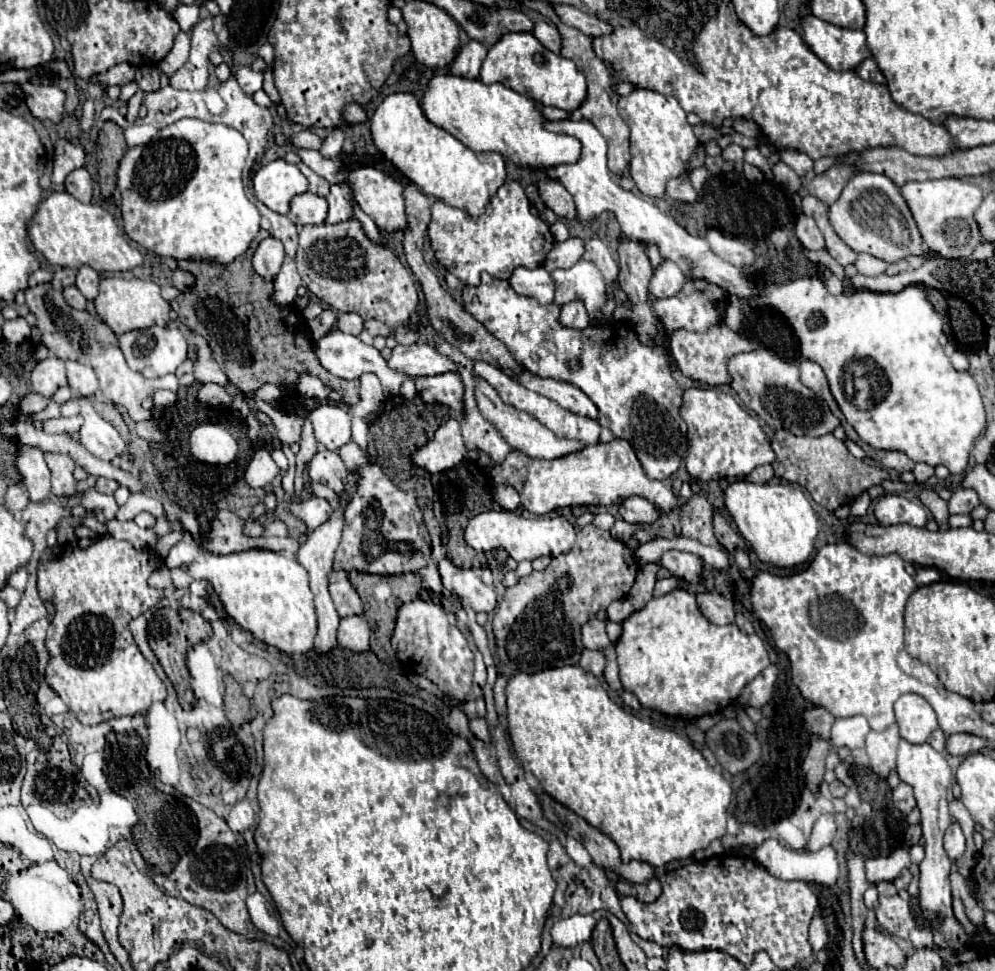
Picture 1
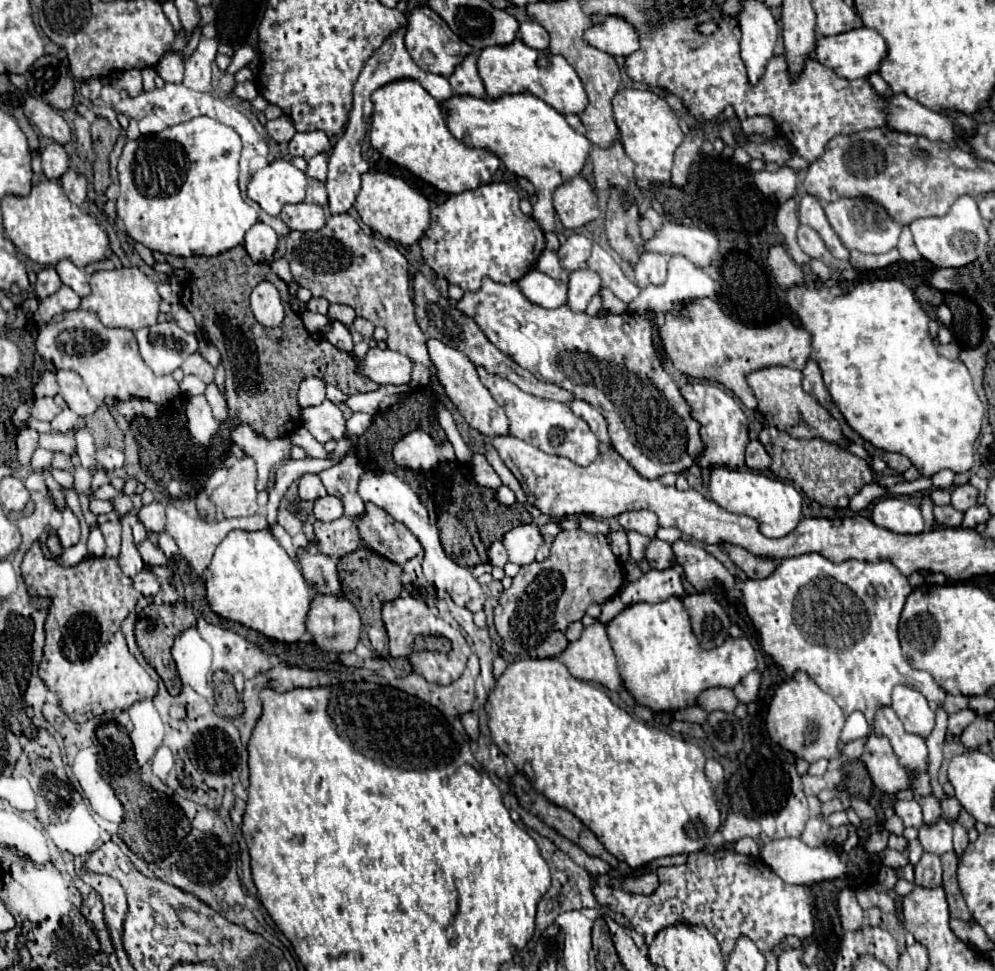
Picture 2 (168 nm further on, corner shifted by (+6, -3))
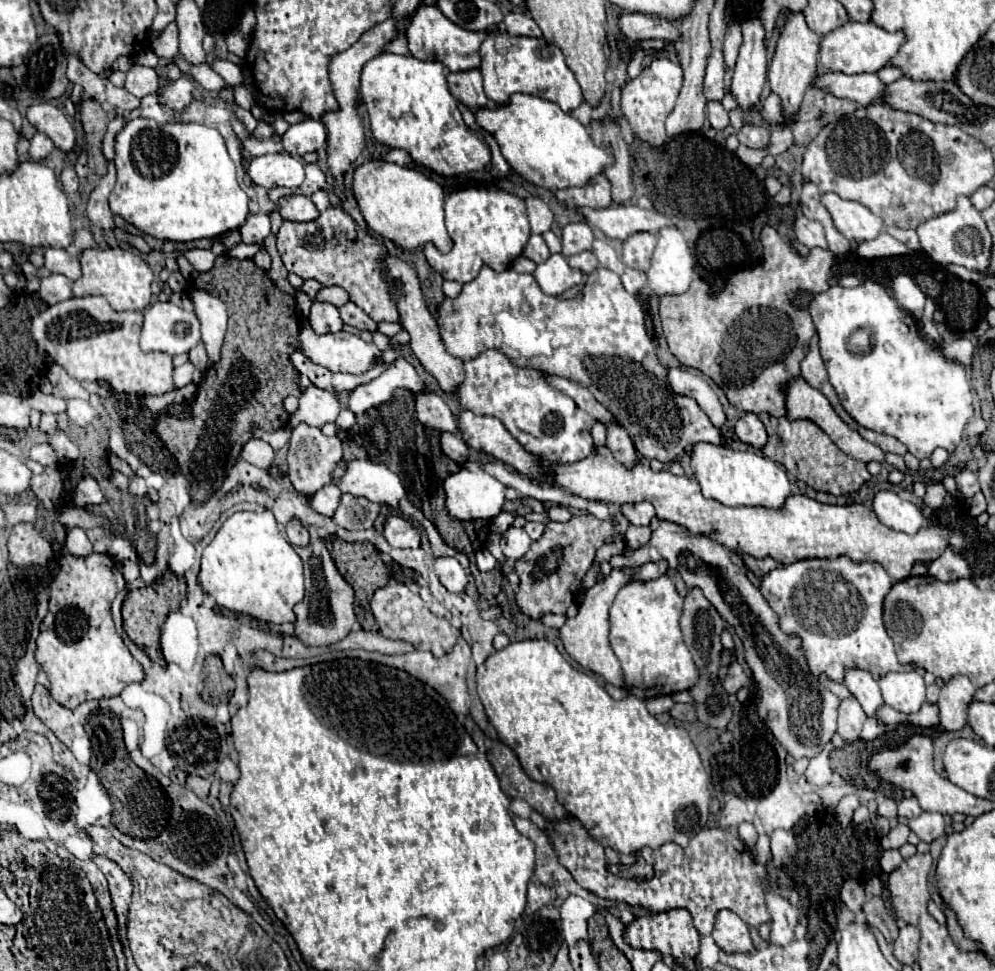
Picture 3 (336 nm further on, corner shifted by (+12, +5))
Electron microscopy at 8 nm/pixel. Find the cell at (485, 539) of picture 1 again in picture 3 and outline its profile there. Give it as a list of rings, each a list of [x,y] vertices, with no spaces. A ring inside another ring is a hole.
[[[509,527],[505,533],[503,533],[503,539],[501,539],[501,547],[503,547],[503,555],[509,563],[521,559],[527,551],[529,551],[529,545],[531,545],[531,539],[529,535],[525,533],[525,529],[515,529],[515,527]]]

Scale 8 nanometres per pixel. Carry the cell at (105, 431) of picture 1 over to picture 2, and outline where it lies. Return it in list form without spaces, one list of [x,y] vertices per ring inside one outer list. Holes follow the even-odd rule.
[[[103,447],[103,449],[97,449],[97,463],[111,471],[111,469],[117,469],[123,465],[123,453],[115,447]]]

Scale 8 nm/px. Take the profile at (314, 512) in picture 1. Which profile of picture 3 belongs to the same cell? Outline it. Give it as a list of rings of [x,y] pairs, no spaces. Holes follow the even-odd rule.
[[[325,485],[325,489],[321,489],[321,491],[317,491],[315,495],[313,495],[313,501],[311,501],[311,507],[317,511],[317,513],[321,513],[321,515],[325,515],[325,517],[333,517],[335,515],[335,511],[337,511],[337,507],[339,507],[339,501],[341,501],[341,489],[337,487],[337,485]]]

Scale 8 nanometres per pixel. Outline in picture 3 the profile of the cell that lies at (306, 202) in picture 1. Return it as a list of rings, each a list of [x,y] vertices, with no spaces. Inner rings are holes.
[[[289,195],[279,199],[279,215],[287,221],[315,221],[319,217],[317,207],[305,195]]]

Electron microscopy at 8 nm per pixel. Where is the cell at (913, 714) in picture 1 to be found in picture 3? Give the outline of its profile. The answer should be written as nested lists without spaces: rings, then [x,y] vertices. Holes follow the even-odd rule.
[[[921,671],[887,673],[879,679],[883,701],[897,711],[915,713],[925,701],[925,683]]]

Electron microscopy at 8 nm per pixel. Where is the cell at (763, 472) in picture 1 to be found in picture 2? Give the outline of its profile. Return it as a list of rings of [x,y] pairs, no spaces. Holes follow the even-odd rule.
[[[751,441],[747,445],[747,453],[745,453],[745,463],[749,469],[753,471],[767,471],[771,465],[771,457],[767,455],[767,451],[763,449],[763,445],[759,441]]]

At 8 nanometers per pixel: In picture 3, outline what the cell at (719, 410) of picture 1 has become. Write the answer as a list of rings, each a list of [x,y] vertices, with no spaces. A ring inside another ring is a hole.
[[[667,367],[667,379],[669,379],[669,385],[675,393],[695,399],[697,405],[707,413],[707,417],[717,427],[723,427],[725,413],[721,409],[717,395],[711,389],[710,382],[705,381],[704,375],[693,368]]]

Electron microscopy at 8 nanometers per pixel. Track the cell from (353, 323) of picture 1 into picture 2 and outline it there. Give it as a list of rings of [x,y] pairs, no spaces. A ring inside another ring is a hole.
[[[331,305],[329,307],[329,319],[337,319],[345,327],[351,327],[353,321],[355,321],[355,317],[357,317],[355,311],[351,307],[347,307],[347,305]]]

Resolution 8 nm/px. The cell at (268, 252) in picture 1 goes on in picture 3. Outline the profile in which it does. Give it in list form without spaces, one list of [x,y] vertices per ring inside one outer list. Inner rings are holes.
[[[253,213],[239,227],[239,233],[241,233],[241,241],[247,245],[263,243],[263,239],[271,233],[271,221],[265,213]]]

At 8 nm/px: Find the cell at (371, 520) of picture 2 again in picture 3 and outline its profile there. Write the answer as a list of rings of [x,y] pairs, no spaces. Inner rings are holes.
[[[391,515],[385,523],[383,533],[389,545],[393,547],[411,547],[411,549],[421,547],[421,539],[423,539],[421,527],[415,527],[409,519],[401,515]]]

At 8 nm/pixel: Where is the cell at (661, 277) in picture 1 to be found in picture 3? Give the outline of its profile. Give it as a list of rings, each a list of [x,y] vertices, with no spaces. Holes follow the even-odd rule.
[[[639,231],[639,233],[629,235],[623,241],[623,251],[621,251],[623,263],[633,269],[647,271],[655,243],[657,243],[657,237],[647,231]]]

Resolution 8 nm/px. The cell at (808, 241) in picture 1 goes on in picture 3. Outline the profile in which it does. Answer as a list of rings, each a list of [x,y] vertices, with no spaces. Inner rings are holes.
[[[797,215],[797,221],[795,221],[795,237],[807,245],[809,249],[811,247],[821,247],[825,249],[827,247],[827,239],[825,239],[825,231],[823,231],[823,225],[819,221],[813,221],[813,219],[807,219],[805,215]]]

